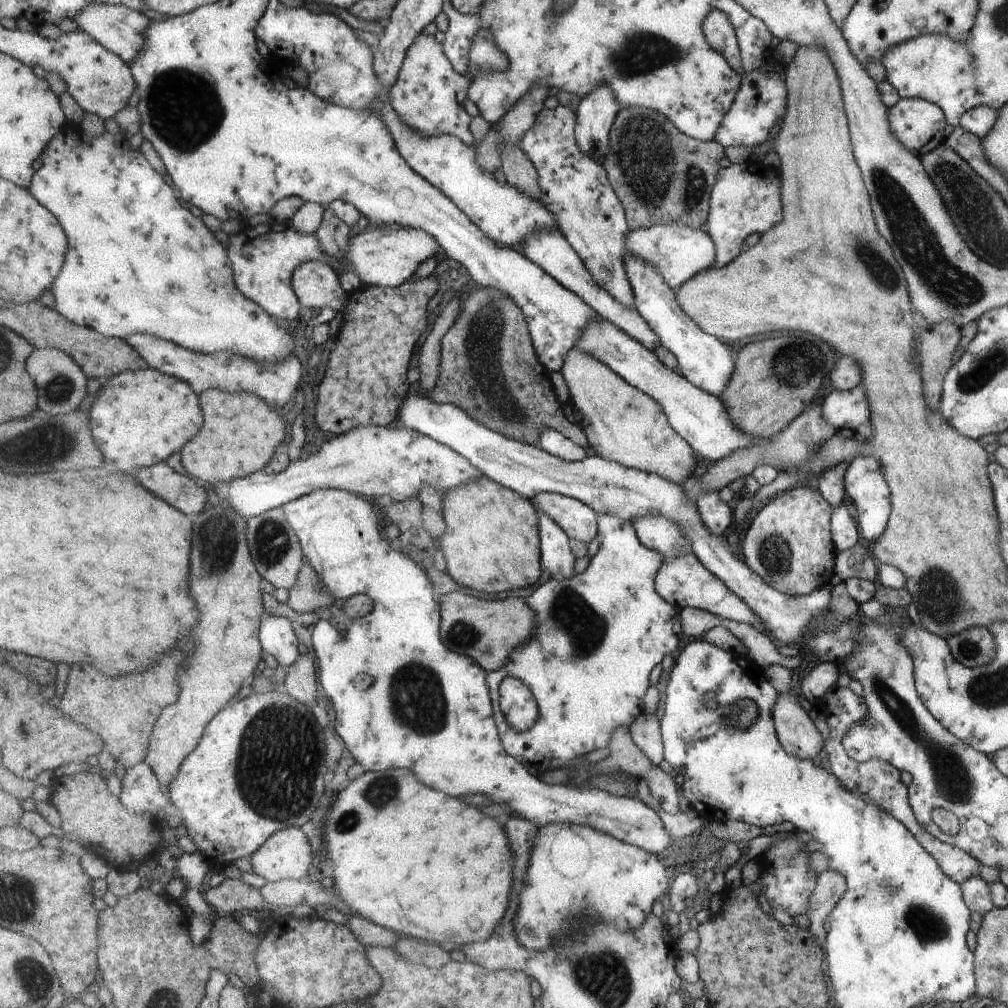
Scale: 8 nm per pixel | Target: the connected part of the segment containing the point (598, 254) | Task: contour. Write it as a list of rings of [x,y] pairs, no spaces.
[[[560,105],[546,109],[539,124],[521,142],[539,170],[542,201],[554,213],[565,237],[575,246],[595,279],[626,306],[635,307],[636,295],[625,263],[631,223],[604,164],[586,154],[577,139],[578,112]]]

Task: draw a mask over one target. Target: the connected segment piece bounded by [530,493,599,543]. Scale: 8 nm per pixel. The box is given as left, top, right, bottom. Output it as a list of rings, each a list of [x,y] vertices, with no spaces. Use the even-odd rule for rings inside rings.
[[[540,493],[530,500],[538,512],[543,511],[561,524],[572,539],[588,543],[599,536],[599,512],[588,503],[560,493]]]

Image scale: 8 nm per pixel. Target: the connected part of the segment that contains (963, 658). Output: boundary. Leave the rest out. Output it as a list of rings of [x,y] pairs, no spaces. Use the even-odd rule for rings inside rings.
[[[975,627],[946,640],[951,655],[968,668],[985,667],[995,659],[996,643],[987,628]]]

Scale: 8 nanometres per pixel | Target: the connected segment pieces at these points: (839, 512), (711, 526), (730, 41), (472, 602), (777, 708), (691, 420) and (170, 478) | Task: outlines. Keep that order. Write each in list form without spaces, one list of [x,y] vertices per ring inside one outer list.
[[[844,501],[835,506],[831,512],[831,539],[836,551],[852,548],[858,543],[861,534],[858,532],[855,520],[850,517]]]
[[[717,492],[704,493],[697,502],[704,526],[714,534],[722,535],[732,525],[732,508]]]
[[[713,10],[707,14],[704,21],[704,36],[707,43],[726,59],[732,70],[741,70],[741,56],[737,38],[732,25],[723,12]]]
[[[457,592],[443,596],[440,602],[443,606],[443,638],[460,654],[475,658],[486,671],[503,669],[510,655],[527,643],[536,629],[537,612],[523,598],[484,600]]]
[[[795,687],[787,692],[777,694],[774,706],[771,710],[777,739],[788,754],[794,755],[800,760],[817,760],[818,753],[824,750],[822,749],[824,741],[822,740],[820,732],[810,719],[808,712],[806,712],[798,702],[798,696],[800,695],[796,692]]]
[[[600,314],[594,326],[591,325],[587,329],[576,347],[596,355],[596,358],[608,363],[608,366],[628,379],[628,382],[661,402],[672,426],[675,426],[675,429],[691,443],[703,463],[724,461],[741,451],[754,447],[767,447],[773,441],[774,437],[757,437],[737,427],[729,417],[724,402],[696,386],[686,378],[686,375],[671,370],[671,367],[662,362],[653,350]]]
[[[166,462],[144,467],[135,472],[137,479],[148,490],[163,498],[178,510],[194,517],[207,509],[208,492],[196,479],[179,474]]]

